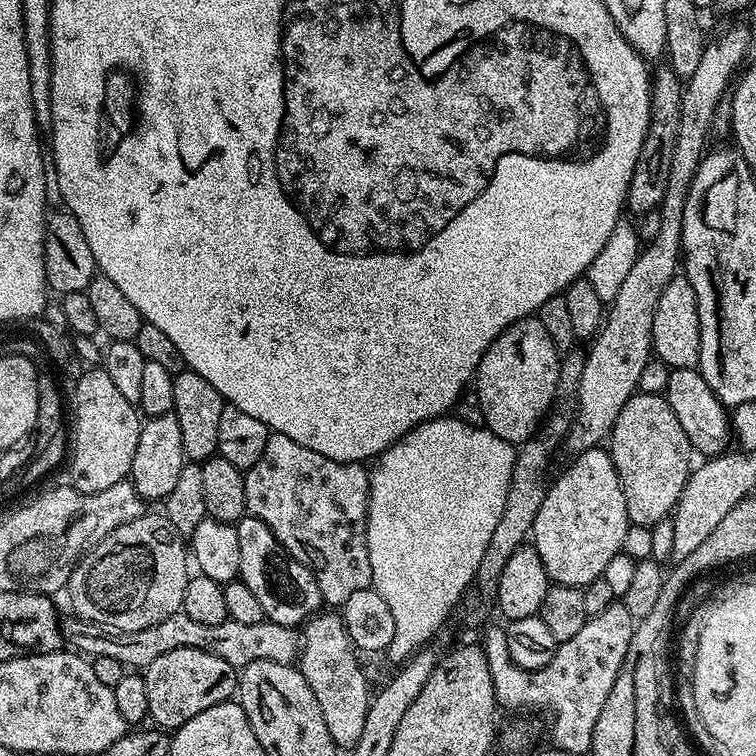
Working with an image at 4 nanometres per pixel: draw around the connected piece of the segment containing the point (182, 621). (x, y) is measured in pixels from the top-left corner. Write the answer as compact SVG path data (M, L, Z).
M181 610L166 620L168 624L164 624L164 628L156 627L156 632L142 630L127 634L105 634L103 631L94 630L91 636L80 636L79 651L88 658L118 658L118 662L122 662L129 669L143 670L150 662L154 662L154 658L170 654L170 650L197 648L210 654L218 654L218 658L226 658L230 666L239 670L250 662L259 660L292 664L299 657L302 647L302 636L296 628L287 628L267 618L262 622L234 622L227 619L218 626L202 626L202 622L194 622L194 618L190 618Z

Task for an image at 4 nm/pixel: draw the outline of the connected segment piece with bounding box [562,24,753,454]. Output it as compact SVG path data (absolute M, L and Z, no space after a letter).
M732 24L717 40L709 39L702 50L702 58L698 61L698 70L694 70L694 74L684 84L682 118L678 118L678 142L674 142L670 178L666 182L666 194L658 209L662 218L662 230L658 230L656 237L641 247L634 267L618 289L618 298L614 298L607 305L604 322L591 341L592 349L584 356L582 378L577 382L574 393L576 421L572 428L570 424L562 440L562 444L572 454L597 447L603 441L600 439L603 436L605 439L611 433L618 414L622 414L624 403L636 395L641 387L640 379L648 368L648 356L650 360L653 355L654 310L658 306L658 298L662 298L662 290L666 290L666 286L678 274L678 265L682 260L680 231L686 194L690 194L690 182L694 182L694 174L709 147L708 135L714 132L716 111L723 101L720 99L724 96L724 90L727 86L729 89L734 77L741 71L752 35L746 25Z

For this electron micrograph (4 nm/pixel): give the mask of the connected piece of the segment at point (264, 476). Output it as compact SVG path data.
M272 432L262 458L244 472L244 486L247 511L266 522L285 552L314 574L325 605L342 606L350 594L372 587L368 549L368 495L372 481L369 469L363 463L343 464L326 458L326 454L318 454L318 450L310 450L310 446L301 446L294 438L286 438L286 434Z

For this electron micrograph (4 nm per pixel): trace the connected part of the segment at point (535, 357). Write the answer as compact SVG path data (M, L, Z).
M535 316L514 322L486 350L480 359L474 377L476 396L480 399L480 412L484 415L483 427L490 429L498 438L519 446L537 435L536 427L544 411L558 396L560 386L561 353L550 342L546 326Z

